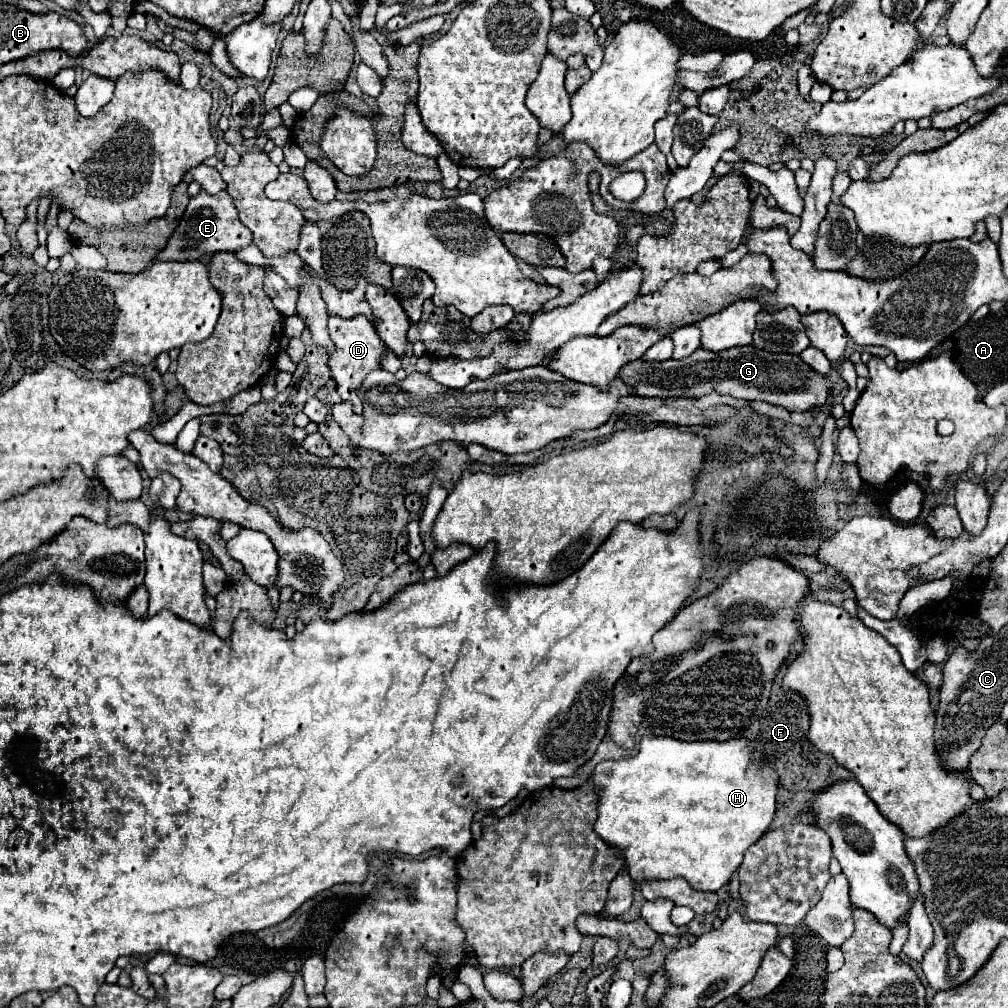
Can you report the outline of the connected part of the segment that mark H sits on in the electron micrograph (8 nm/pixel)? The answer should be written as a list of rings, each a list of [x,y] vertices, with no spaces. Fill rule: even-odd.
[[[738,736],[726,742],[680,742],[674,738],[642,738],[640,742],[640,750],[636,756],[626,756],[620,760],[606,760],[600,762],[592,774],[592,782],[598,786],[604,786],[598,794],[600,794],[600,802],[598,802],[598,822],[596,822],[596,834],[600,838],[604,838],[610,846],[616,846],[618,852],[624,856],[626,866],[630,870],[630,876],[636,882],[642,880],[670,880],[676,876],[686,878],[694,890],[706,890],[706,892],[718,892],[722,886],[726,886],[732,878],[732,874],[740,868],[742,864],[742,856],[744,850],[748,846],[752,846],[754,842],[760,840],[762,834],[766,834],[766,830],[770,828],[772,820],[774,820],[774,812],[776,812],[776,790],[778,790],[778,774],[766,766],[766,762],[762,762],[758,758],[758,754],[754,752],[754,746],[750,744],[750,740],[746,736]]]

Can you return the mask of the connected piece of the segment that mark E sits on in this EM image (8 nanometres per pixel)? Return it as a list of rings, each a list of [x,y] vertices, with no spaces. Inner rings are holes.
[[[222,190],[218,194],[208,194],[208,192],[198,192],[194,198],[190,198],[188,208],[178,224],[178,228],[174,230],[174,234],[170,236],[166,248],[158,254],[156,260],[164,260],[164,262],[190,262],[190,260],[200,260],[208,254],[214,252],[222,252],[222,250],[232,250],[236,252],[242,246],[248,246],[252,242],[252,234],[246,226],[242,226],[234,200],[232,196]]]

